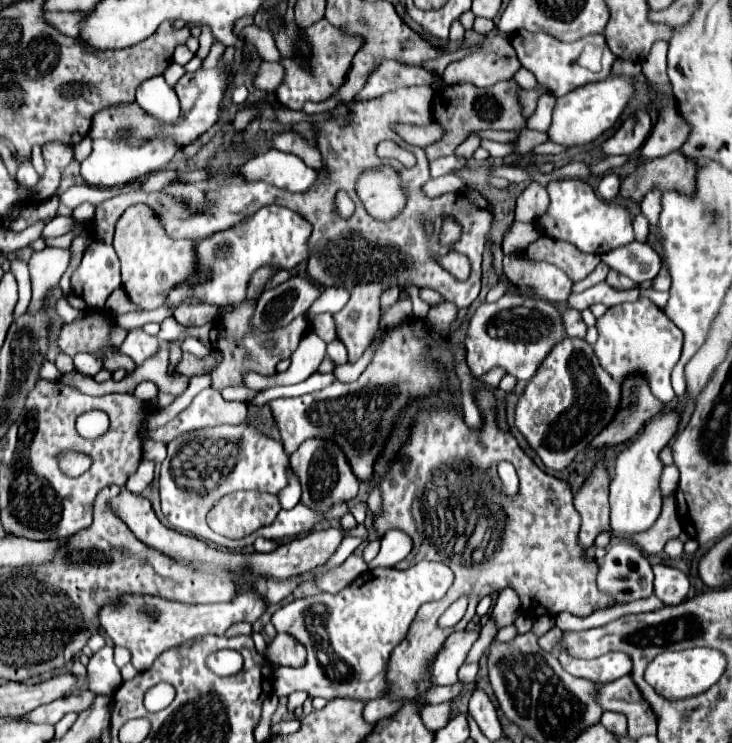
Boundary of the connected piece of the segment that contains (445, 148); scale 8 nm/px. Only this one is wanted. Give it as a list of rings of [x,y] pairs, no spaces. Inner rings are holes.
[[[500,81],[492,87],[480,89],[470,83],[462,85],[448,85],[442,91],[436,91],[434,95],[434,119],[444,127],[444,137],[438,143],[428,145],[424,151],[428,155],[428,161],[438,159],[440,155],[452,155],[454,149],[472,133],[478,129],[502,129],[502,131],[520,131],[526,127],[524,113],[520,111],[520,99],[518,99],[520,85],[516,81]]]

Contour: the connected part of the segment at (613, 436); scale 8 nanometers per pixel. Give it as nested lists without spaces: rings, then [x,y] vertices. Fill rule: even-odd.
[[[634,375],[622,383],[622,401],[612,423],[592,441],[594,447],[618,445],[636,437],[642,427],[662,411],[662,403],[650,393],[644,377]]]

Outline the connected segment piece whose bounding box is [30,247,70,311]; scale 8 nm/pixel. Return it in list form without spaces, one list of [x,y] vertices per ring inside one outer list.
[[[44,247],[42,251],[34,251],[30,257],[30,277],[32,277],[32,303],[30,311],[40,305],[40,299],[50,285],[58,285],[62,273],[66,271],[70,261],[70,253],[58,247]]]

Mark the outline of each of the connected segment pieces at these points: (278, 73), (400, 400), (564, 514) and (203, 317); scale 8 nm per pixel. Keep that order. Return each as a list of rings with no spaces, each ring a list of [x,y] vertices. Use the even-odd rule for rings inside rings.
[[[262,63],[256,77],[254,77],[254,87],[266,93],[272,93],[284,79],[284,71],[278,63]]]
[[[414,319],[412,327],[396,327],[386,331],[372,363],[354,383],[334,381],[316,393],[268,401],[272,417],[276,419],[276,429],[280,431],[284,451],[290,455],[302,441],[310,437],[336,439],[338,433],[338,445],[348,457],[356,477],[370,479],[372,465],[396,421],[394,415],[398,415],[414,395],[422,397],[436,391],[446,377],[442,369],[432,359],[428,359],[432,345],[434,341],[428,325],[422,319]]]
[[[490,387],[476,389],[476,407],[484,421],[480,431],[468,427],[464,415],[454,407],[420,409],[410,425],[406,443],[388,465],[380,483],[380,487],[414,483],[416,489],[412,517],[422,545],[418,553],[400,561],[396,569],[410,568],[412,559],[418,557],[420,561],[448,563],[456,577],[444,599],[420,607],[406,639],[394,649],[388,663],[390,699],[416,699],[432,687],[428,681],[432,657],[436,657],[450,633],[466,627],[484,595],[512,587],[520,595],[520,609],[526,617],[558,615],[562,611],[588,617],[598,609],[614,605],[614,599],[596,585],[596,559],[588,559],[586,549],[580,547],[580,515],[572,505],[570,485],[544,473],[522,451],[514,435],[498,427],[496,399]],[[504,459],[516,467],[520,479],[520,491],[512,499],[500,499],[496,465]],[[462,595],[470,597],[466,615],[458,625],[440,629],[438,617]]]
[[[180,305],[174,311],[174,319],[182,325],[204,325],[210,323],[212,317],[218,313],[214,305]]]

